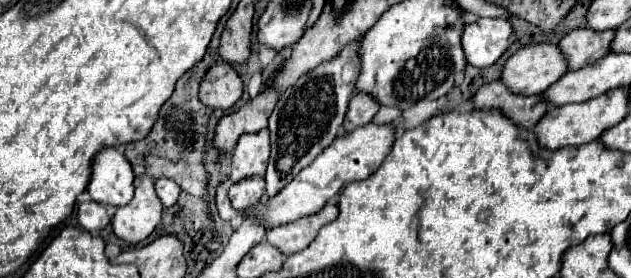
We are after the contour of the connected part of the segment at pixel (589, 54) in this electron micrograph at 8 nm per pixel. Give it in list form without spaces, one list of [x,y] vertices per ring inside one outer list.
[[[576,28],[570,34],[566,34],[558,42],[558,48],[566,60],[568,70],[580,70],[606,56],[612,36],[614,30],[592,32],[590,28]]]

